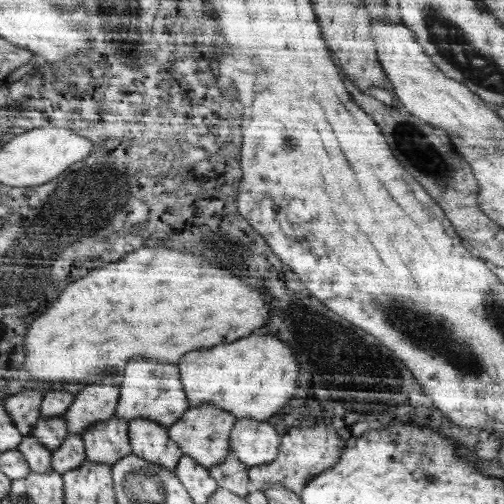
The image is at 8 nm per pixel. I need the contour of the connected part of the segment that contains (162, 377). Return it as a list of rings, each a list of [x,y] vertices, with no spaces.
[[[130,360],[130,364],[126,364],[126,372],[122,374],[122,396],[120,396],[120,402],[117,404],[116,416],[127,421],[136,419],[154,420],[169,428],[181,419],[181,416],[189,410],[189,407],[185,388],[182,388],[182,384],[180,384],[180,374],[176,378],[176,366],[174,364],[164,364],[164,362],[158,362],[158,360]]]

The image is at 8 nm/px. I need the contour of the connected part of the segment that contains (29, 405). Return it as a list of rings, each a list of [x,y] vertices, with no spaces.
[[[31,389],[12,394],[3,401],[12,424],[23,437],[33,434],[34,427],[41,418],[42,399],[38,389]]]

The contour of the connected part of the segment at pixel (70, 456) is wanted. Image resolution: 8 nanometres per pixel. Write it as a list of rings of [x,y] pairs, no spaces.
[[[68,433],[60,448],[51,452],[52,468],[61,474],[73,471],[80,467],[83,462],[87,462],[84,437],[78,434]]]

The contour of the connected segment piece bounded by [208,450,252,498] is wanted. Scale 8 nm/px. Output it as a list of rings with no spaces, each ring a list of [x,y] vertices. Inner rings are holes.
[[[231,450],[222,464],[212,466],[208,472],[216,480],[219,488],[228,489],[229,492],[245,498],[252,492],[247,468],[246,464]]]

